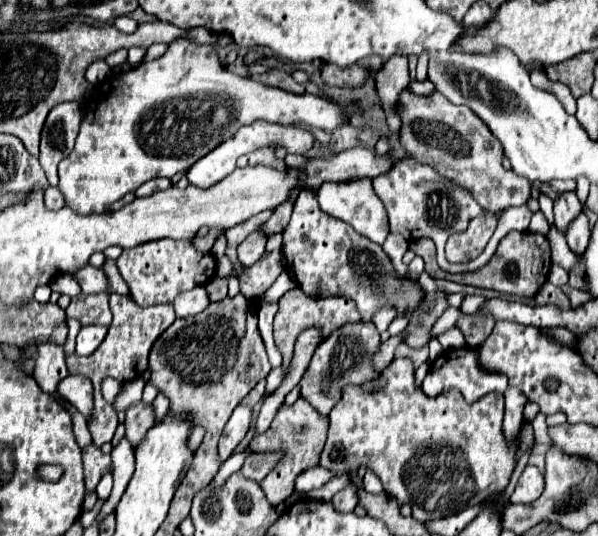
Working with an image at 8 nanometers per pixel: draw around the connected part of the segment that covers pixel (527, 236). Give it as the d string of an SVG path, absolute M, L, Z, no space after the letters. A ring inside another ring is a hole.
M510 231L500 241L494 259L490 259L490 263L484 269L478 269L472 273L448 273L440 269L436 263L436 247L434 247L434 241L430 239L414 239L410 243L410 249L424 259L426 271L432 277L448 279L448 281L456 281L464 285L474 285L474 287L484 287L484 289L494 289L504 295L518 295L526 299L532 299L536 295L536 291L544 285L550 271L550 247L548 247L546 237L540 233L530 233L530 231Z

